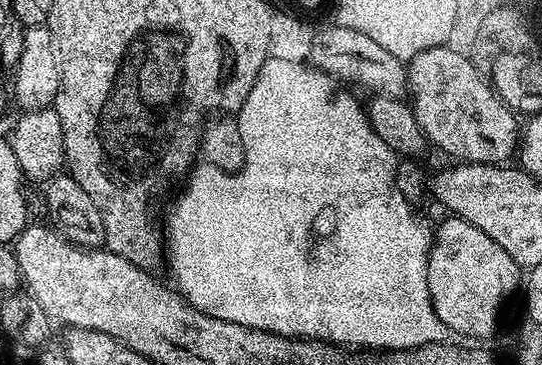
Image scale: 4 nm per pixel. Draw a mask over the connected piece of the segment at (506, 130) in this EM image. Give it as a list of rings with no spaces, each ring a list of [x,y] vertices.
[[[447,47],[424,49],[406,65],[410,104],[429,146],[437,145],[464,163],[498,165],[511,162],[522,136],[518,117],[496,94],[473,62]]]

